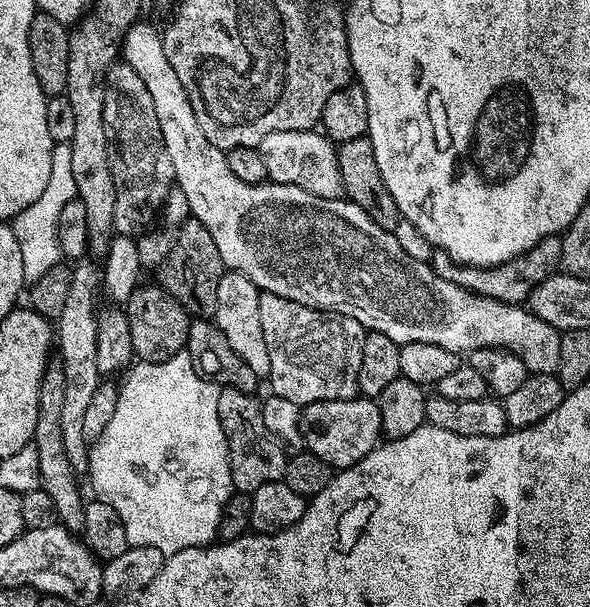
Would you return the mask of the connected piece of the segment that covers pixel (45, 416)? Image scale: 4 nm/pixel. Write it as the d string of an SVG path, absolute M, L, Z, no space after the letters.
M59 366L46 367L43 382L39 390L39 418L35 424L35 434L31 444L39 450L39 472L41 488L51 496L57 511L57 519L61 527L68 532L81 534L84 530L84 510L86 497L81 497L81 488L77 485L78 473L74 472L67 458L67 450L63 450L63 390L65 375Z

